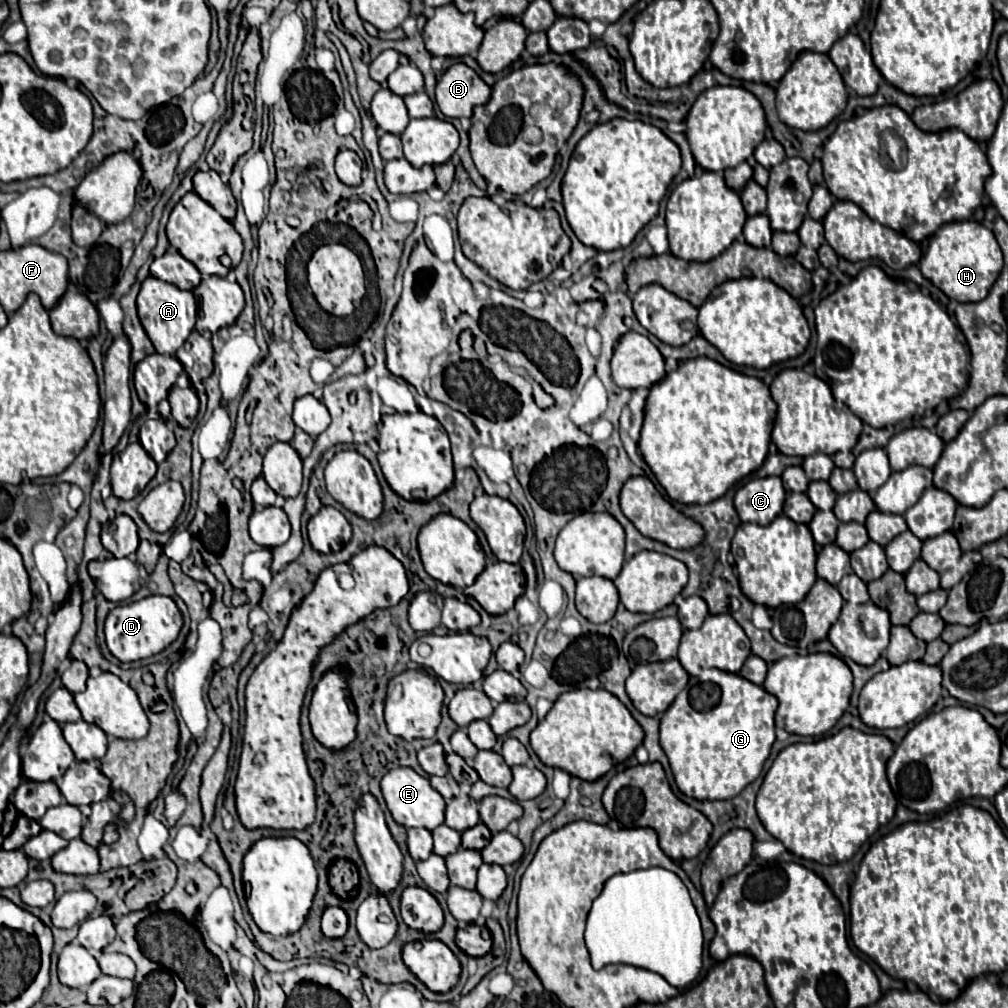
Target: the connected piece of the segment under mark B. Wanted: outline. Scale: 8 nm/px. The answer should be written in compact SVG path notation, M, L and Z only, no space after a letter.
M464 62L452 64L436 84L436 102L446 118L470 118L472 106L486 104L490 86Z

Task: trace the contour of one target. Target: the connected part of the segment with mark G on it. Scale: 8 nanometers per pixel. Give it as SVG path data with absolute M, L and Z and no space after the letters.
M718 668L708 670L708 674L708 678L692 676L688 686L664 712L660 718L660 744L670 760L676 786L686 796L696 800L728 800L740 794L760 776L764 762L770 756L770 748L776 740L774 714L778 708L778 698L740 674L730 674Z

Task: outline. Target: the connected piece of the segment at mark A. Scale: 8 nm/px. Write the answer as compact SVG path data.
M148 276L142 282L140 294L138 294L138 316L156 352L174 356L176 350L186 342L188 334L192 332L196 322L196 312L198 312L198 304L190 290L180 290L178 286L162 282L154 276Z

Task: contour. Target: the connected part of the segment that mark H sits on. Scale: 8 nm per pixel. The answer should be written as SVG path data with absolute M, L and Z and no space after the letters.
M962 220L940 226L928 238L918 266L924 278L932 280L932 284L938 286L948 298L958 302L980 302L982 298L986 298L990 286L996 282L1002 264L1002 252L992 230L976 220Z

